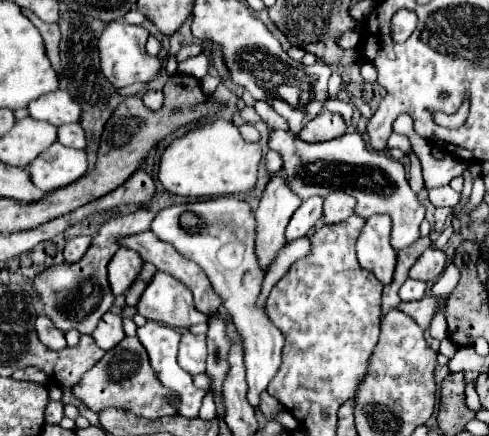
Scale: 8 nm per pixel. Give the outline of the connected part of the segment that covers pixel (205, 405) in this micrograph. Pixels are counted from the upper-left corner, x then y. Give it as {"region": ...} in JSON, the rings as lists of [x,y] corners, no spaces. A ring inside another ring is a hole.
{"region":[[[212,390],[206,392],[204,400],[202,400],[202,408],[200,408],[200,418],[214,418],[216,414],[216,406],[214,406],[214,394]]]}

